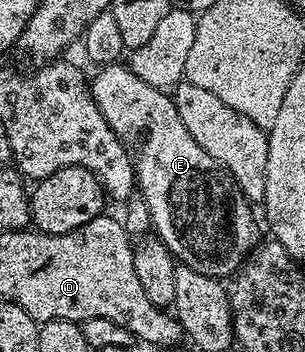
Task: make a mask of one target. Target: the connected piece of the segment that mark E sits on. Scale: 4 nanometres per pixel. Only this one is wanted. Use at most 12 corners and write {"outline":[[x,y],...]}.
{"outline":[[120,62],[90,87],[134,152],[151,227],[231,277],[262,239],[253,205],[190,138],[167,91]]}

